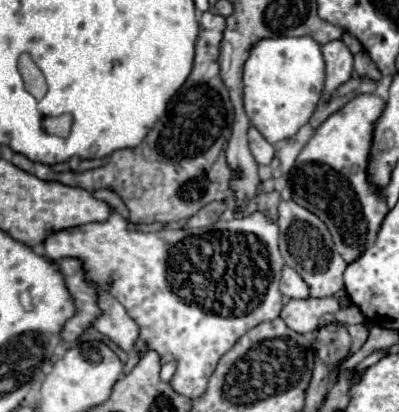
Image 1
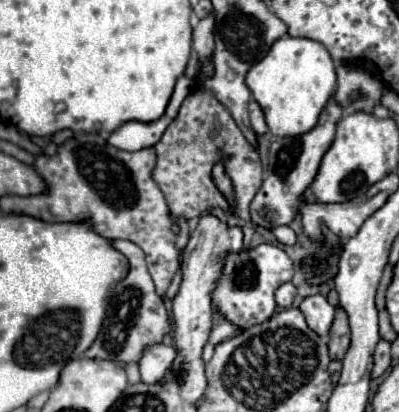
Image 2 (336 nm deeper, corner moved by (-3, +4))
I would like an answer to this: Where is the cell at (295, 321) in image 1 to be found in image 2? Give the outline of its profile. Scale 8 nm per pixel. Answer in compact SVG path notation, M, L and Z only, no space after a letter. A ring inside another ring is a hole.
M308 296L300 304L300 310L308 322L308 326L318 334L318 336L328 336L332 320L334 320L334 308L328 304L326 296Z

